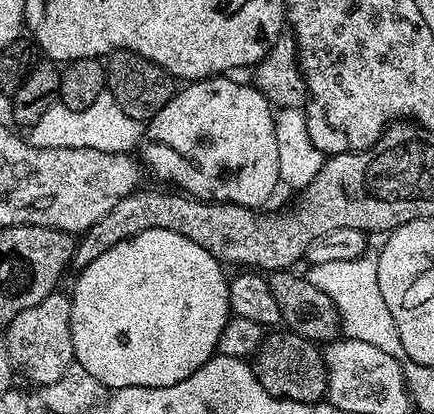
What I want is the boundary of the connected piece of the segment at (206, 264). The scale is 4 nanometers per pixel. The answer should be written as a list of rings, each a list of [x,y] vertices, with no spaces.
[[[153,230],[152,232],[140,232],[131,238],[120,240],[116,248],[108,248],[104,256],[96,256],[88,268],[84,268],[77,275],[78,283],[70,294],[70,303],[72,304],[72,348],[74,349],[74,360],[80,363],[83,368],[100,384],[105,386],[107,391],[123,390],[124,388],[168,388],[188,376],[192,372],[200,369],[210,358],[214,357],[218,349],[220,332],[224,332],[224,324],[232,316],[230,312],[230,283],[228,274],[225,274],[223,263],[215,260],[200,244],[192,244],[184,236],[176,232],[164,232],[163,230]]]

